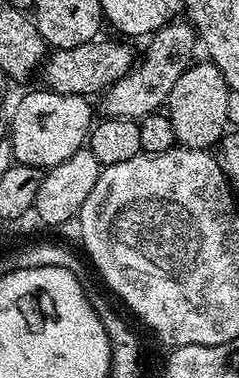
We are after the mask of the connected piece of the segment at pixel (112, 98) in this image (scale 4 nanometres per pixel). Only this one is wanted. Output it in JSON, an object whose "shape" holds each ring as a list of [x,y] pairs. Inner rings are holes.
{"shape":[[[176,20],[168,26],[162,26],[158,32],[150,35],[147,51],[143,59],[136,61],[131,67],[130,74],[117,80],[107,87],[102,95],[103,114],[109,118],[141,119],[150,114],[162,111],[167,105],[169,92],[173,92],[173,84],[182,76],[183,71],[192,65],[196,57],[197,35],[195,27],[187,20]]]}

